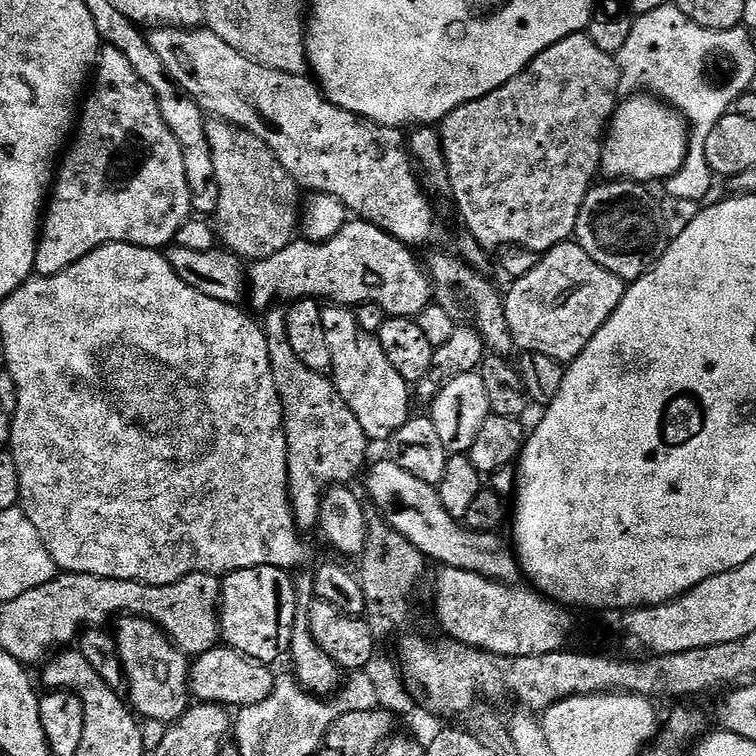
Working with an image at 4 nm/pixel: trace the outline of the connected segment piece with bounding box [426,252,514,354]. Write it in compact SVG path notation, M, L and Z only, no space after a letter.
M436 252L429 260L426 260L426 271L432 281L432 298L434 303L442 306L442 310L446 310L446 314L450 314L450 318L454 318L457 325L473 328L475 332L484 339L485 345L493 353L508 354L513 351L514 345L512 335L510 334L510 326L506 322L506 310L504 309L504 296L499 292L490 281L484 277L485 273L478 268L471 268L465 260L459 255L451 256L448 252Z

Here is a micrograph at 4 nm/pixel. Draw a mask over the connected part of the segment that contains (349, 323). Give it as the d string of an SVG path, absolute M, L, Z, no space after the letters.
M325 307L322 327L326 333L326 343L330 345L330 375L336 383L338 394L342 394L342 402L350 406L350 411L354 413L354 418L358 418L369 441L387 442L410 419L414 405L410 385L402 378L402 374L398 374L398 370L394 370L394 366L390 366L379 339L358 326L358 318L351 307Z

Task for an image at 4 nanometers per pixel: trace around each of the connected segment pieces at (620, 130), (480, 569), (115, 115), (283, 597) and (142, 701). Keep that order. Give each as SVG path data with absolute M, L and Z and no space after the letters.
M632 94L621 99L616 105L616 113L612 115L612 122L608 126L604 138L604 153L600 159L600 172L613 180L634 180L649 182L648 180L667 181L680 169L688 153L688 138L690 129L683 116L675 108L668 107L662 100L651 94Z
M381 458L374 464L366 472L371 507L425 558L432 562L437 560L437 565L446 568L477 572L491 580L498 580L501 584L515 585L521 579L520 562L513 545L505 537L504 541L500 532L475 532L463 522L450 518L450 514L446 514L442 502L436 497L435 487L422 482L422 478L414 478L414 474L406 474L406 470L402 470L402 466L398 466L393 460Z
M101 47L90 80L90 91L83 101L74 128L74 139L67 145L59 161L54 187L42 216L36 242L35 275L58 274L74 266L74 262L86 258L86 254L107 244L167 249L175 241L178 226L182 226L182 222L192 215L190 186L186 186L186 166L182 163L182 146L178 146L178 138L170 134L170 126L166 126L166 118L162 118L162 110L158 110L154 90L150 90L150 86L138 78L138 70L130 66L122 50Z
M258 566L227 573L220 585L220 638L227 647L236 649L259 664L275 665L280 655L292 646L294 618L296 617L296 584L283 568Z
M124 614L115 624L118 658L122 658L122 670L128 683L127 703L137 717L145 721L157 720L160 726L173 724L182 718L182 714L186 714L190 706L189 657L172 644L172 639L153 620L148 620L145 616Z

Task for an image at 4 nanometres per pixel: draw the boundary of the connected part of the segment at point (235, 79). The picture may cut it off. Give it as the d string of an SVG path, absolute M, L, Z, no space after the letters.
M156 26L147 33L147 37L154 54L162 58L162 66L166 66L166 70L176 84L182 86L182 90L196 99L205 114L225 120L227 124L234 124L262 138L262 142L266 142L266 146L274 150L278 162L286 166L301 189L309 193L332 195L344 204L353 217L367 220L406 245L432 244L439 238L440 220L432 209L433 201L422 191L419 175L408 152L405 133L401 129L388 128L370 118L331 104L307 75L282 74L278 70L255 64L250 58L238 54L234 46L222 42L222 38L218 38L218 34L211 32L207 26Z

